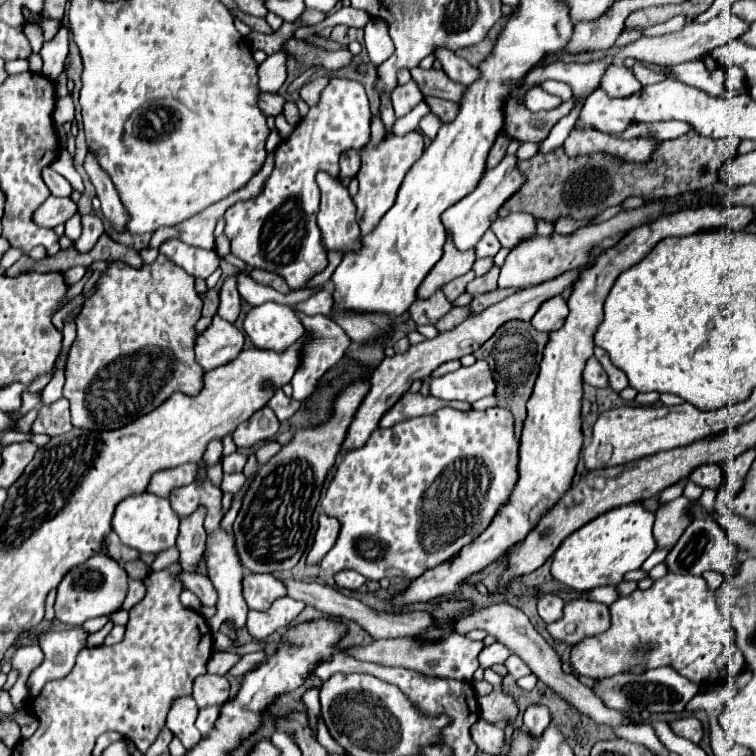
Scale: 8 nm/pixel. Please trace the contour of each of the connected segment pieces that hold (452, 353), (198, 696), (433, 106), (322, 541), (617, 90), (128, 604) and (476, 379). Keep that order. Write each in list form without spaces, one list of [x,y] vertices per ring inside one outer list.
[[[573,269],[573,271],[567,271],[563,275],[559,275],[557,279],[551,279],[551,281],[545,281],[541,285],[535,285],[535,287],[527,287],[527,289],[521,289],[517,293],[513,293],[511,297],[487,307],[485,311],[481,311],[479,315],[469,315],[469,319],[465,319],[463,323],[459,323],[455,329],[451,331],[445,331],[445,333],[439,333],[437,337],[433,339],[425,339],[417,345],[409,345],[409,349],[401,355],[395,355],[395,357],[385,357],[381,361],[381,365],[375,369],[373,377],[371,377],[371,389],[369,389],[369,395],[363,399],[361,407],[357,409],[351,425],[349,425],[349,431],[347,431],[347,439],[343,441],[343,451],[353,451],[353,449],[359,449],[363,447],[363,443],[369,439],[369,435],[377,429],[381,417],[385,415],[387,409],[393,407],[393,403],[397,403],[401,399],[401,395],[405,395],[411,387],[413,381],[417,379],[427,379],[441,363],[447,363],[447,361],[453,361],[453,359],[461,359],[469,353],[475,353],[503,323],[511,321],[511,319],[519,319],[519,321],[531,321],[531,317],[537,313],[537,309],[541,307],[541,303],[545,303],[547,299],[555,297],[555,295],[561,295],[565,289],[571,289],[575,285],[575,281],[579,279],[583,269]]]
[[[201,675],[193,683],[193,699],[197,707],[221,707],[229,699],[229,681],[219,675]]]
[[[423,97],[423,101],[429,105],[429,111],[433,115],[437,115],[443,123],[449,123],[451,119],[455,119],[455,115],[459,111],[459,105],[457,103],[443,101],[443,99],[437,99],[437,97]]]
[[[321,515],[319,517],[319,529],[317,529],[317,535],[315,535],[315,543],[313,543],[313,549],[309,551],[309,557],[307,557],[307,563],[313,563],[317,565],[325,553],[335,545],[337,541],[337,533],[339,533],[339,521],[335,517],[329,517],[329,515]]]
[[[611,65],[601,79],[601,89],[609,97],[627,97],[627,95],[633,95],[635,91],[639,91],[641,85],[627,67]]]
[[[129,579],[129,593],[127,593],[127,599],[123,603],[123,609],[129,611],[133,605],[137,605],[145,595],[145,585],[143,581],[135,581],[135,579]]]
[[[477,361],[471,367],[461,367],[443,377],[429,379],[429,393],[443,401],[467,401],[475,403],[485,395],[495,393],[495,381],[485,361]]]

